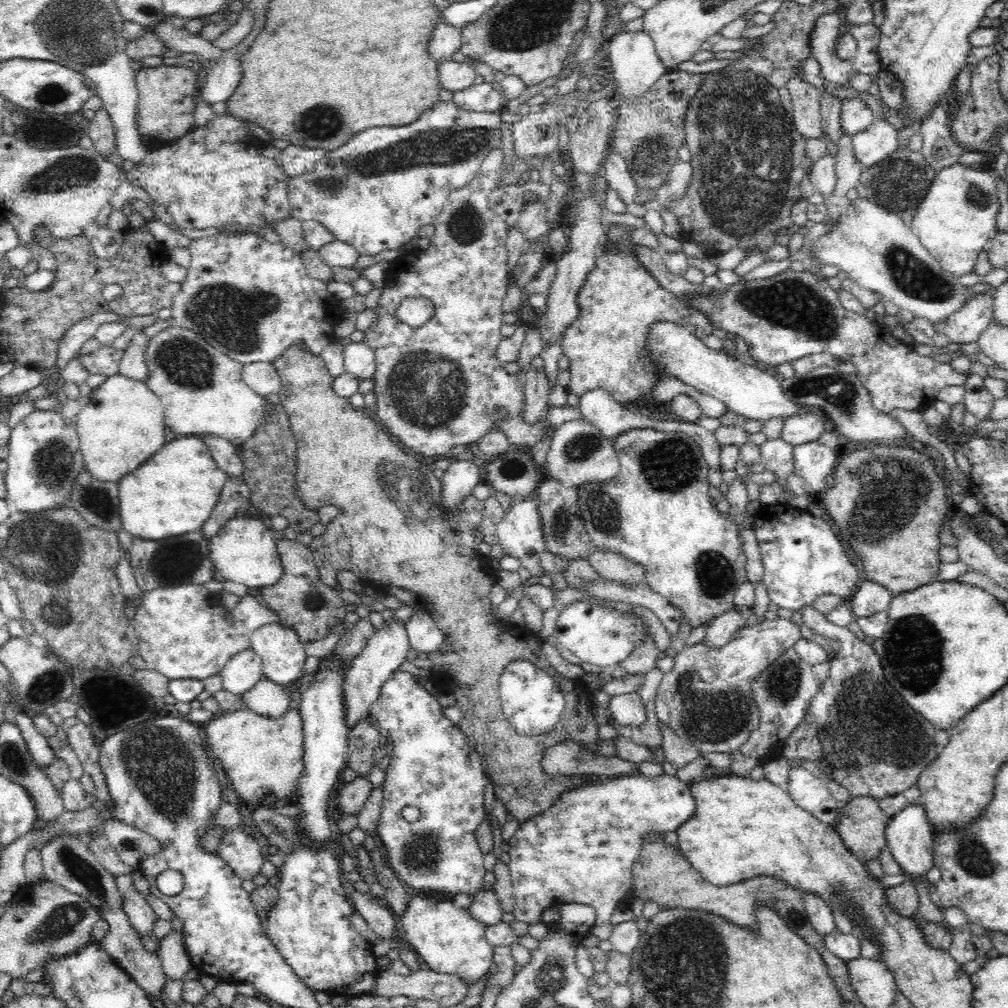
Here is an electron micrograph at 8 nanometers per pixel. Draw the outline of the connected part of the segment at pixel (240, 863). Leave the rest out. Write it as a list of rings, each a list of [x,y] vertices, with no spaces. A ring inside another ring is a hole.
[[[230,828],[226,833],[216,853],[242,880],[252,880],[260,874],[265,861],[258,842],[242,828]]]

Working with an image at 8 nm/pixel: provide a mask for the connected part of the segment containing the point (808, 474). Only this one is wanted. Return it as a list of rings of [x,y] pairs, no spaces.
[[[818,440],[793,446],[792,473],[804,479],[812,497],[832,486],[832,474],[839,462],[841,451],[828,447]]]

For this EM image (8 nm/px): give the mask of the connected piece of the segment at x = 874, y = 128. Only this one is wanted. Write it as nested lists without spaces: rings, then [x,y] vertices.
[[[876,117],[873,124],[870,124],[863,132],[856,134],[852,138],[852,143],[854,146],[854,153],[857,162],[861,163],[863,167],[862,170],[878,164],[880,160],[886,160],[894,150],[898,147],[898,132],[890,122],[887,122],[883,118]]]

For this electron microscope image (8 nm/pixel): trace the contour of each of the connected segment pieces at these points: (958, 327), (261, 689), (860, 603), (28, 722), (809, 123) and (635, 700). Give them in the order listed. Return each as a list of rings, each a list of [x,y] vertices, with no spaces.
[[[988,292],[976,293],[958,312],[947,318],[943,332],[951,342],[977,342],[994,319],[993,312],[993,296]]]
[[[262,675],[253,687],[241,695],[246,709],[268,718],[284,716],[290,710],[291,700],[284,685],[276,684]]]
[[[866,580],[857,586],[846,603],[851,606],[856,618],[872,617],[878,612],[888,612],[893,596],[884,586]]]
[[[18,713],[15,723],[28,745],[34,763],[46,770],[56,758],[55,749],[48,743],[48,737],[36,729],[32,717],[26,713]]]
[[[792,78],[787,84],[793,102],[793,120],[804,139],[823,139],[818,90],[805,79]]]
[[[637,692],[610,696],[608,702],[610,720],[615,725],[642,726],[646,720],[646,710]]]

